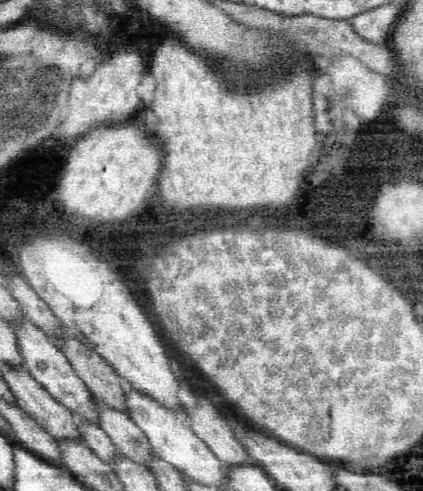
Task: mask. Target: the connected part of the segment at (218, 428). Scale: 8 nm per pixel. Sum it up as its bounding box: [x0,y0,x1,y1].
[187,398,255,467]

